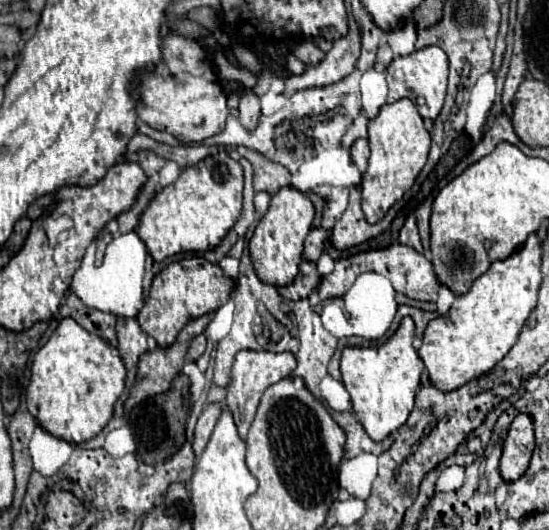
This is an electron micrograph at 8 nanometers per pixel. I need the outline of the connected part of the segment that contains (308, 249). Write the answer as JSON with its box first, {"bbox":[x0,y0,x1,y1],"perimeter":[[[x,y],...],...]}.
{"bbox":[303,226,329,262],"perimeter":[[[323,226],[313,228],[313,230],[309,232],[309,236],[307,236],[307,240],[305,240],[303,256],[305,256],[307,260],[317,262],[319,256],[321,256],[321,252],[323,252],[323,248],[325,248],[325,240],[327,240],[327,238],[329,238],[329,230],[327,230],[327,228],[323,228]]]}

